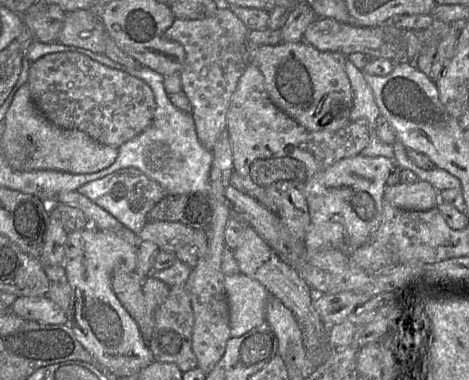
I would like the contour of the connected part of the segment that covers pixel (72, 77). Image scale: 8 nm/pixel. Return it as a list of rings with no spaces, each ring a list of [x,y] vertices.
[[[78,52],[50,53],[32,62],[27,84],[34,105],[48,121],[61,129],[82,131],[104,145],[119,148],[153,120],[155,99],[146,82]]]

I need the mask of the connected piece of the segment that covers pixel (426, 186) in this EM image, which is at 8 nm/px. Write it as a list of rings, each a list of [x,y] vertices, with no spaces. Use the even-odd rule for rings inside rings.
[[[418,179],[414,183],[387,186],[384,198],[403,210],[426,211],[437,206],[439,192],[431,183]]]

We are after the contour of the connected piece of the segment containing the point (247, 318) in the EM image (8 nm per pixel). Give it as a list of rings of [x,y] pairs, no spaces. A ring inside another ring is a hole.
[[[240,272],[225,276],[224,285],[232,337],[240,337],[266,320],[269,292],[259,281]]]

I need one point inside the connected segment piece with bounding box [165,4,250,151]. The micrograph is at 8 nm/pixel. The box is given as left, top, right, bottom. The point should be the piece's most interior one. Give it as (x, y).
(216, 47)

